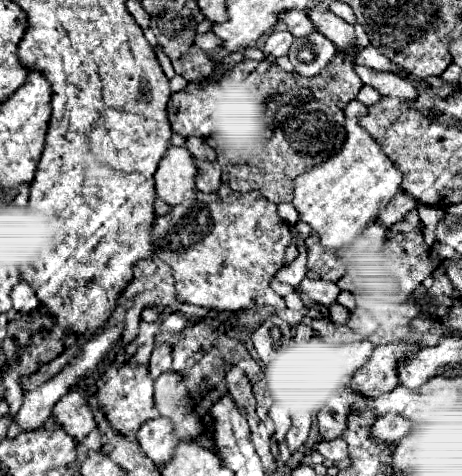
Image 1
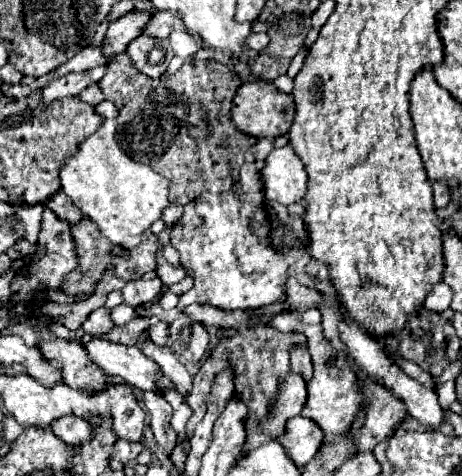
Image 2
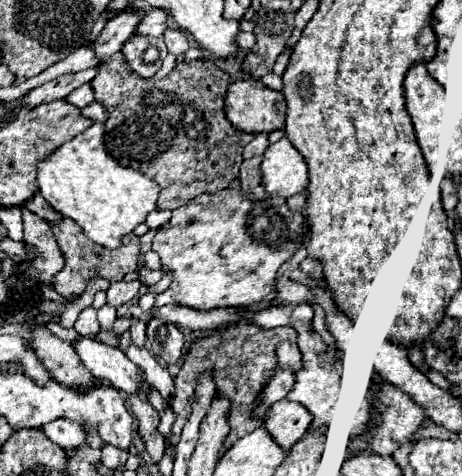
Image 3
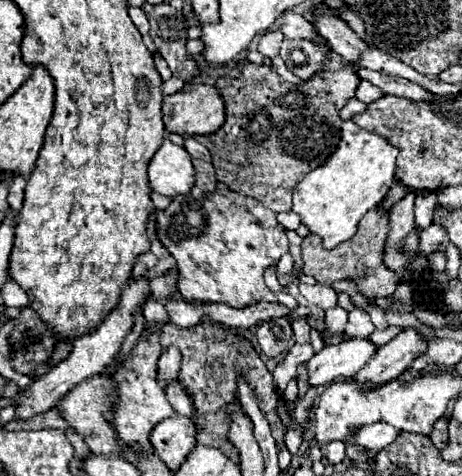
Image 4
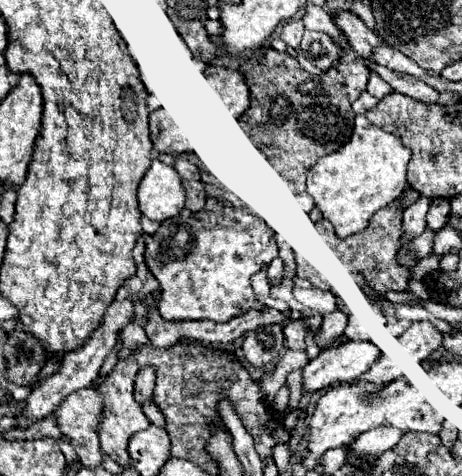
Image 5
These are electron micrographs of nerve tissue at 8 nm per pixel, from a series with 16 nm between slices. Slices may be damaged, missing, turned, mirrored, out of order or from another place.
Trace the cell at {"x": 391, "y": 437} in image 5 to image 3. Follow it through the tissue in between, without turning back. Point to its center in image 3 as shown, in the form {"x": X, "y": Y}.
{"x": 68, "y": 435}

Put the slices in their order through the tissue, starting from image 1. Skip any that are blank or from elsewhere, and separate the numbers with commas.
1, 2, 3, 4, 5

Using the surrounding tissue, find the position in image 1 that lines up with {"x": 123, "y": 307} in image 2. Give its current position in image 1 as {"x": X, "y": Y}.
{"x": 338, "y": 307}

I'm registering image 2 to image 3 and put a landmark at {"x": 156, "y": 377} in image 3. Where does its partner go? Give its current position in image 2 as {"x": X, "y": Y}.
{"x": 174, "y": 373}

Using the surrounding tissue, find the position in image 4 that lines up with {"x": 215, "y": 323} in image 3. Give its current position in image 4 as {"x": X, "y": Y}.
{"x": 228, "y": 321}

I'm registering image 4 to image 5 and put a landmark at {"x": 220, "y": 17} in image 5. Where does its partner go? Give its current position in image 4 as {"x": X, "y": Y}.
{"x": 199, "y": 36}

